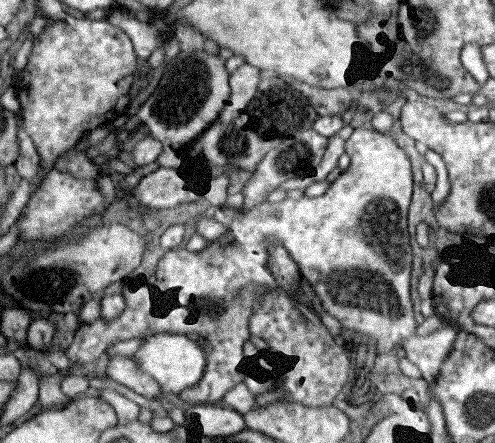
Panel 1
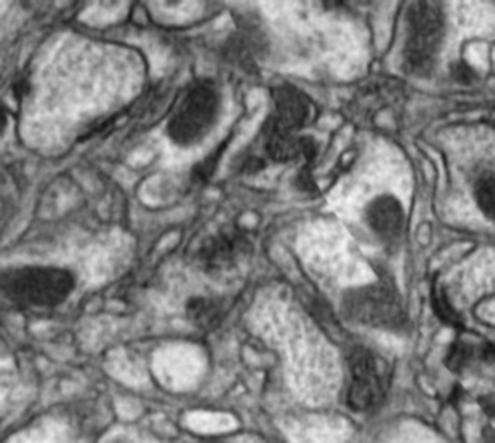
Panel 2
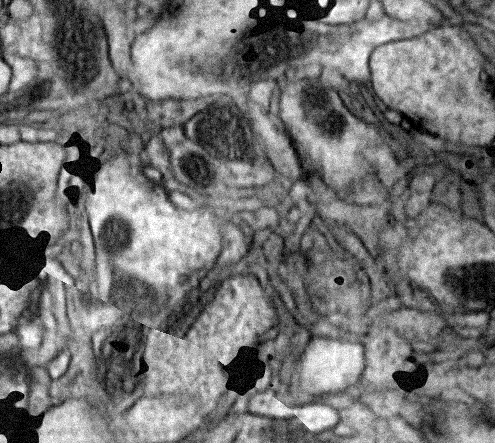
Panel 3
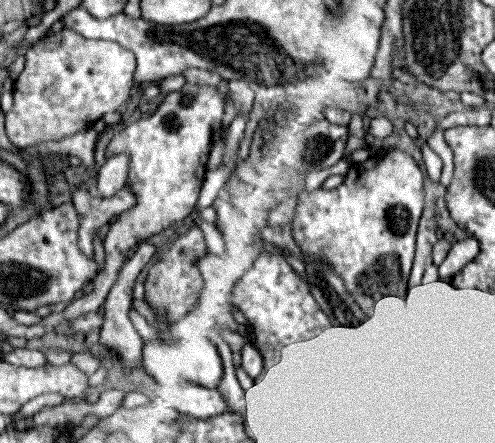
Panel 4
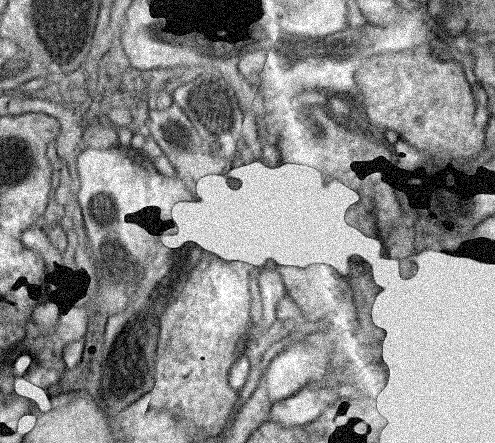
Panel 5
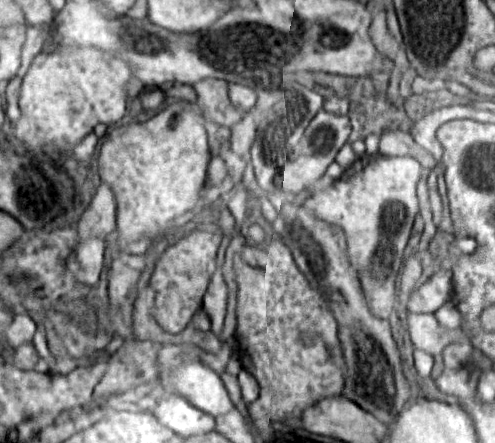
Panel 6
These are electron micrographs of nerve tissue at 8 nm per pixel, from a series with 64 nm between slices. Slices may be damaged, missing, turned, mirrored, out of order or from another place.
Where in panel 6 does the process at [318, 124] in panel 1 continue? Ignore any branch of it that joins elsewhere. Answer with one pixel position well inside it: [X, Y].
[337, 106]

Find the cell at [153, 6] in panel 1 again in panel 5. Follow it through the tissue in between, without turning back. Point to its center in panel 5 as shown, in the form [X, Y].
[316, 10]

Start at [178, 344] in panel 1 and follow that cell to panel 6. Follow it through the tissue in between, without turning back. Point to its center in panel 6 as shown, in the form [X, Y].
[202, 386]

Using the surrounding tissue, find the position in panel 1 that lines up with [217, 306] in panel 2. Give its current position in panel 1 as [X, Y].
[218, 304]

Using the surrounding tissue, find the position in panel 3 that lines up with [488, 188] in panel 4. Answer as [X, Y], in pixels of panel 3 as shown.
[24, 204]

